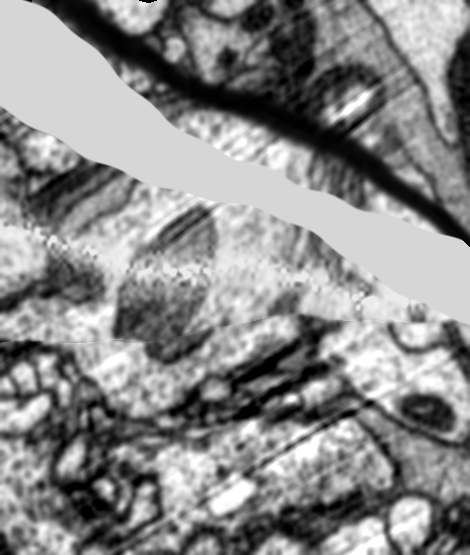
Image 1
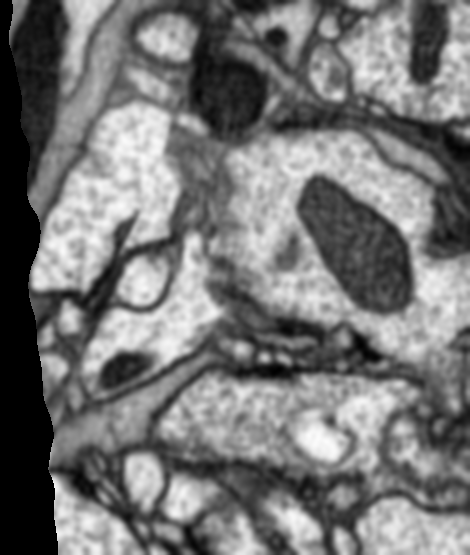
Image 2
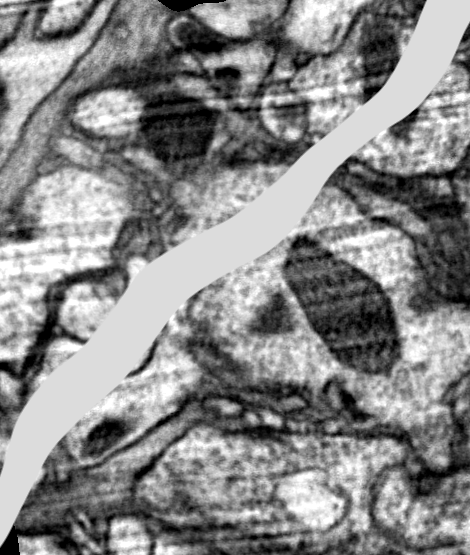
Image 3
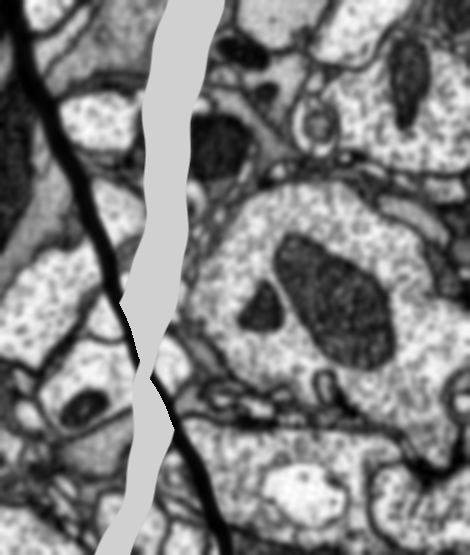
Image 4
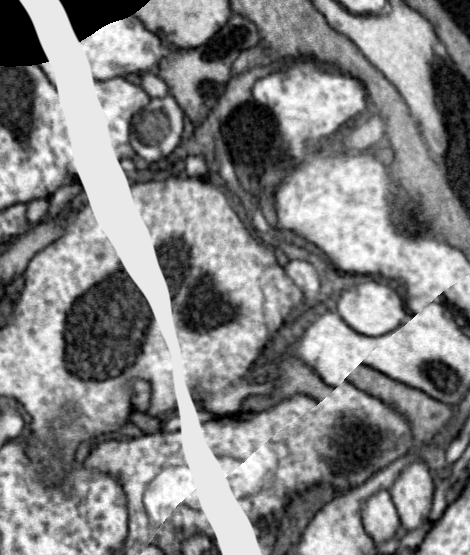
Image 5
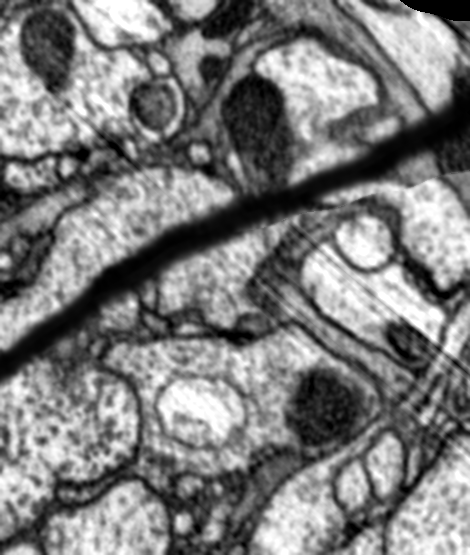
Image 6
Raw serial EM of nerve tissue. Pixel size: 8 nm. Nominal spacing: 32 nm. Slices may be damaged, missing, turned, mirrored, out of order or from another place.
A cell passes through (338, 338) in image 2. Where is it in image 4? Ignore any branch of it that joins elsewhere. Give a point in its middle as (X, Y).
(326, 391)

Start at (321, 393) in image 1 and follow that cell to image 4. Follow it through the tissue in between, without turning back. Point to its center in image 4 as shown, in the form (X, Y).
(345, 294)

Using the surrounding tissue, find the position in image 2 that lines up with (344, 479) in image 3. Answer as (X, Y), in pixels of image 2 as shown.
(352, 417)

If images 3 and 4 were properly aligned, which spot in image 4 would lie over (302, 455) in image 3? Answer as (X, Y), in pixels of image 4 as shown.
(294, 447)

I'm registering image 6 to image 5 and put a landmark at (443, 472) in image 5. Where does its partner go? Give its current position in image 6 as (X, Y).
(414, 438)

